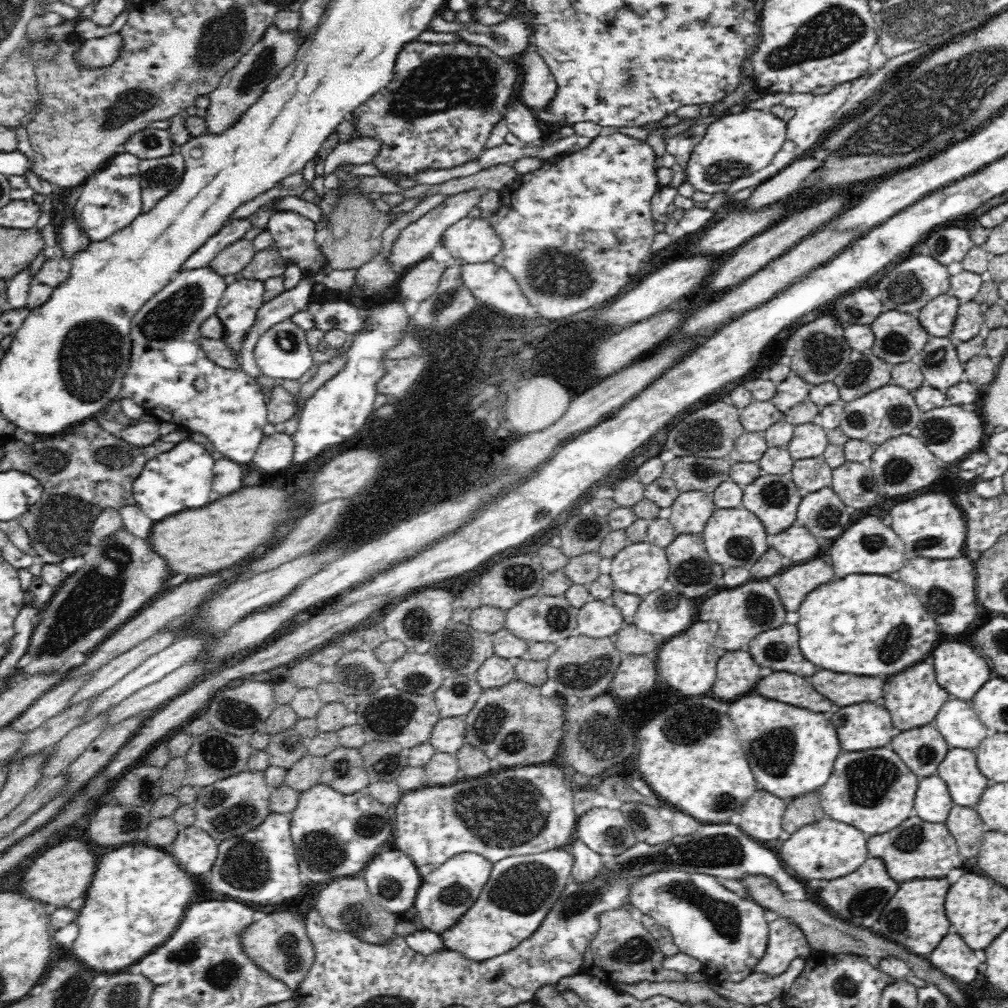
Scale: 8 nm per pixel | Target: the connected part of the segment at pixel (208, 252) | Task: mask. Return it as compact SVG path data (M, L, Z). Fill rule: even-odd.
M238 218L226 223L216 236L212 236L196 255L193 255L186 263L184 269L195 269L196 267L206 267L214 260L218 252L222 252L229 244L240 240L248 230L252 230L252 220L250 218Z

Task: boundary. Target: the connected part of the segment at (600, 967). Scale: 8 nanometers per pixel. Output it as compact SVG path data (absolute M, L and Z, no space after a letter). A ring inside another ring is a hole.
M623 906L606 909L597 916L598 932L582 955L580 973L591 975L606 986L638 984L640 982L689 982L684 972L665 969L667 955L661 951L659 940L648 932L642 920L635 920Z

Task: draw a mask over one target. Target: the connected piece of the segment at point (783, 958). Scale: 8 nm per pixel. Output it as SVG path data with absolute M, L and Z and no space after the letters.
M776 917L768 921L768 944L764 956L758 960L754 973L774 979L784 975L796 959L807 959L814 952L807 934L796 923Z

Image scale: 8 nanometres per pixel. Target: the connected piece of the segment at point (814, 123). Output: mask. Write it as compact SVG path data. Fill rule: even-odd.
M853 82L846 84L840 84L840 86L834 87L830 92L826 94L814 95L810 93L802 94L764 94L760 100L757 100L747 106L747 108L753 110L760 110L764 113L771 113L774 105L781 104L786 108L793 108L796 111L794 118L790 118L785 124L785 140L793 140L796 142L796 148L798 153L803 153L804 150L810 150L810 148L816 148L819 146L818 138L820 138L821 132L826 130L830 123L833 121L833 115L843 106L848 99L848 94L854 86Z

